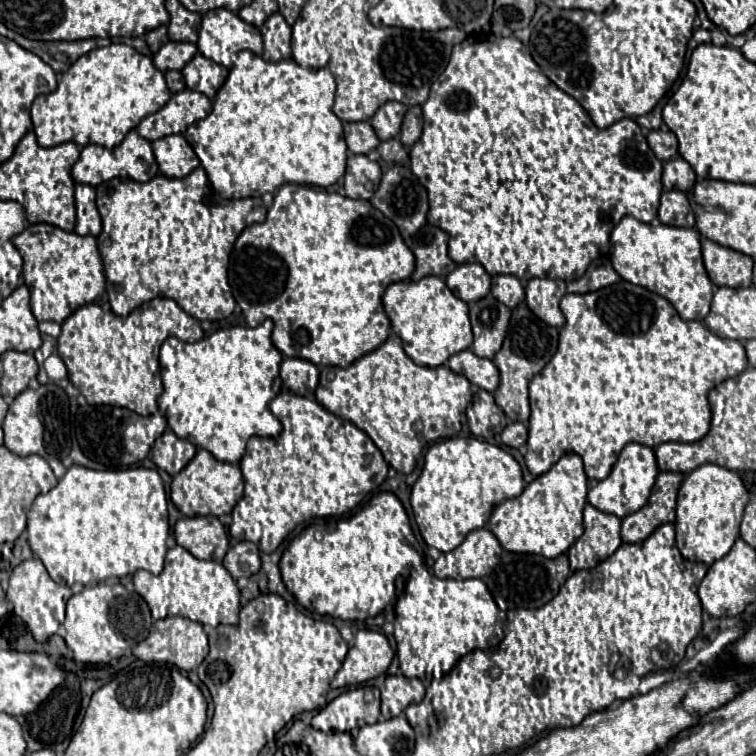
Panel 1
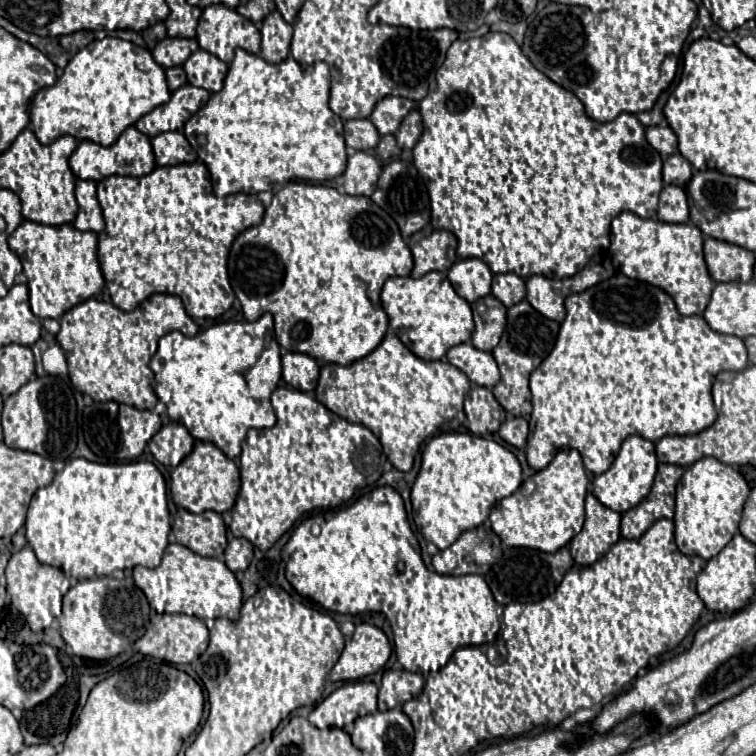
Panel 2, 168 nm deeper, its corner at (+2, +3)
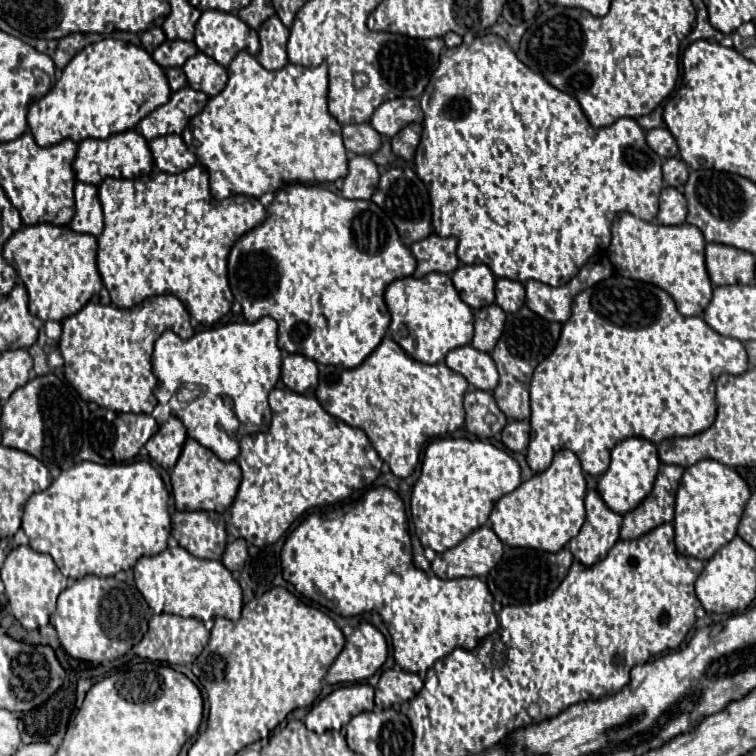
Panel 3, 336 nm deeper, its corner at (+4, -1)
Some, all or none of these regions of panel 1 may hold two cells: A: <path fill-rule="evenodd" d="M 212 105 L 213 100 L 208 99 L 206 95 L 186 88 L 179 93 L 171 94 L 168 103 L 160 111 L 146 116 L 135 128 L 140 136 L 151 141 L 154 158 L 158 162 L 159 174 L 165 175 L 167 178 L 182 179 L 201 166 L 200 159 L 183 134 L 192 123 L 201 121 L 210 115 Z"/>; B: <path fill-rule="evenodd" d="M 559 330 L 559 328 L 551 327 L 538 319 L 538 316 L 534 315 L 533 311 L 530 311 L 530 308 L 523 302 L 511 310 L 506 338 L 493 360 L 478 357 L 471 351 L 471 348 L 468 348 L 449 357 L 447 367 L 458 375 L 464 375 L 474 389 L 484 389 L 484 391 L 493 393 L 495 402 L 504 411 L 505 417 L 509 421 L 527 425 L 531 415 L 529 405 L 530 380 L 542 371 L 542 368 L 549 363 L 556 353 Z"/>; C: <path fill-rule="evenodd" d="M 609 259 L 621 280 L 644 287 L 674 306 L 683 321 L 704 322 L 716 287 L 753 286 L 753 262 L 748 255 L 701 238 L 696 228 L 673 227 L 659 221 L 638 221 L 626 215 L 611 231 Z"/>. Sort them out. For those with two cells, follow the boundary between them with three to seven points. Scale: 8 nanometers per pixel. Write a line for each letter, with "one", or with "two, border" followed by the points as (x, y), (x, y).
A: two, border (182, 135), (172, 133), (151, 142)
B: two, border (493, 360), (493, 364), (499, 374), (499, 382), (494, 392)
C: two, border (701, 238), (700, 251), (703, 267), (709, 280), (715, 287)

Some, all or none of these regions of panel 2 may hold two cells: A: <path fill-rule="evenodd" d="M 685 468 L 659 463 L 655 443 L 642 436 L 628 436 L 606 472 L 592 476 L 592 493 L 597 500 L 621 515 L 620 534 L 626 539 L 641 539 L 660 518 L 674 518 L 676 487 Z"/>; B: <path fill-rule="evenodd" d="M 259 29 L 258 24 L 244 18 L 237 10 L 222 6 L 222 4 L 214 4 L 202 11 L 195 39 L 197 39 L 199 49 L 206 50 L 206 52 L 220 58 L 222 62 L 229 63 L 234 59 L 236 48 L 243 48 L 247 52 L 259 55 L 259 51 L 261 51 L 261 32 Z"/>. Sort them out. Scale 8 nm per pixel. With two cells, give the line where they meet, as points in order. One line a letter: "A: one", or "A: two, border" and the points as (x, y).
A: two, border (659, 463), (656, 467), (656, 473), (649, 492), (637, 504), (624, 511), (621, 515)
B: one

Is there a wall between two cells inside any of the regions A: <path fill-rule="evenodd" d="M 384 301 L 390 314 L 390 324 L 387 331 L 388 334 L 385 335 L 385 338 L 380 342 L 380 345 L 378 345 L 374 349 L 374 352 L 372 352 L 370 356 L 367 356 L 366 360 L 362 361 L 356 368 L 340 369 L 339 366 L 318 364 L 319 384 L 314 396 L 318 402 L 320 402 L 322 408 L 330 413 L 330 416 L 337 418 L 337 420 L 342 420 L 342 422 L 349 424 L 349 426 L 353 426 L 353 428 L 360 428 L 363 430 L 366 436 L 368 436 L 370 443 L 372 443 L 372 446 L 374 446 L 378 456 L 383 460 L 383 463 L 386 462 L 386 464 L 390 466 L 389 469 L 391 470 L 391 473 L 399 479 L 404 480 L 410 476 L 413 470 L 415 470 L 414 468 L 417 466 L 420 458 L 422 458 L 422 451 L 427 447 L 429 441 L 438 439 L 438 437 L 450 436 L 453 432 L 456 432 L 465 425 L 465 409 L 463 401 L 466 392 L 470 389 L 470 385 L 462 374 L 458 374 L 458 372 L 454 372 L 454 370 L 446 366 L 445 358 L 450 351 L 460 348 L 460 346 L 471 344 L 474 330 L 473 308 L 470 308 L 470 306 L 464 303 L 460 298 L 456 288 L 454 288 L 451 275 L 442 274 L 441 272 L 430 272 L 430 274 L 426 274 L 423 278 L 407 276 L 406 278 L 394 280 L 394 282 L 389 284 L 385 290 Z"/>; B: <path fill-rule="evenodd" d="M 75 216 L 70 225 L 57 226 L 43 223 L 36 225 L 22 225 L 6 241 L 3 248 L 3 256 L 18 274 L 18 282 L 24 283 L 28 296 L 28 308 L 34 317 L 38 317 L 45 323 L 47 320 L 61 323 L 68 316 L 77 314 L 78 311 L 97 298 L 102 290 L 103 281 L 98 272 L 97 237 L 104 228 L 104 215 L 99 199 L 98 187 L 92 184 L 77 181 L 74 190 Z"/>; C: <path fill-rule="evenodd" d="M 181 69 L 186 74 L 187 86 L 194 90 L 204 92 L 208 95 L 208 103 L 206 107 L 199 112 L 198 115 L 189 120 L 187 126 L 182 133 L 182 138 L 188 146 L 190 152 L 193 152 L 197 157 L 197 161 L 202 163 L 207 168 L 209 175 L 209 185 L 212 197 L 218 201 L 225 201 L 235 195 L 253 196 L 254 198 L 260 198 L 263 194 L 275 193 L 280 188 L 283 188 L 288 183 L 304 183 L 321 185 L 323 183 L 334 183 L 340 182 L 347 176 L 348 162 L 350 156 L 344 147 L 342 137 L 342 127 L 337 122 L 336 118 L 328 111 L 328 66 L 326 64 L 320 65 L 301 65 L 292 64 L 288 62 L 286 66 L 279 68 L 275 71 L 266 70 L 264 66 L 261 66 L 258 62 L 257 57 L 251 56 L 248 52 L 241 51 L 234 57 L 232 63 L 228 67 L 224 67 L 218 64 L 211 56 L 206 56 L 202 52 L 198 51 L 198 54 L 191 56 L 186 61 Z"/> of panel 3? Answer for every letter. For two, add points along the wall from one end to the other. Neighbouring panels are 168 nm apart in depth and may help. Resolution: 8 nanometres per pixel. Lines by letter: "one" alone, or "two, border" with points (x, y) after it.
A: two, border (387, 334), (408, 355), (418, 361), (423, 363), (444, 361)
B: two, border (69, 225), (73, 231), (90, 233), (96, 237)
C: two, border (227, 67), (227, 81), (225, 85), (215, 95), (209, 97)

